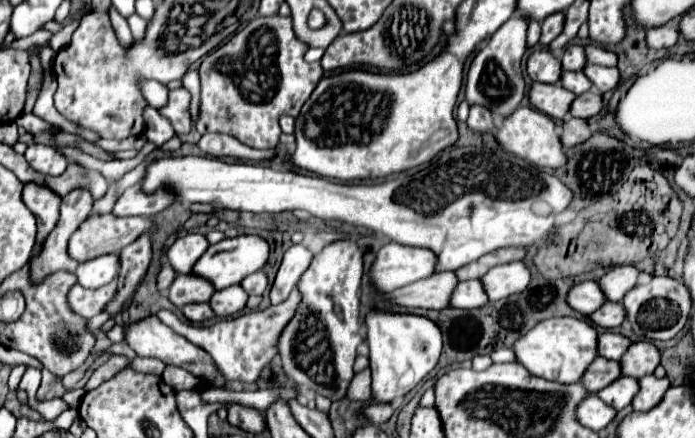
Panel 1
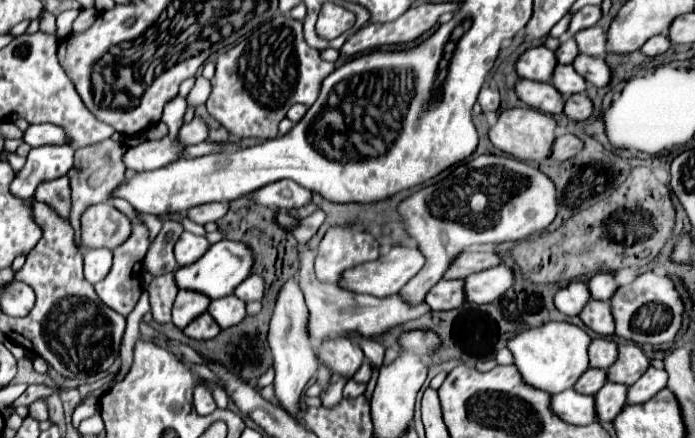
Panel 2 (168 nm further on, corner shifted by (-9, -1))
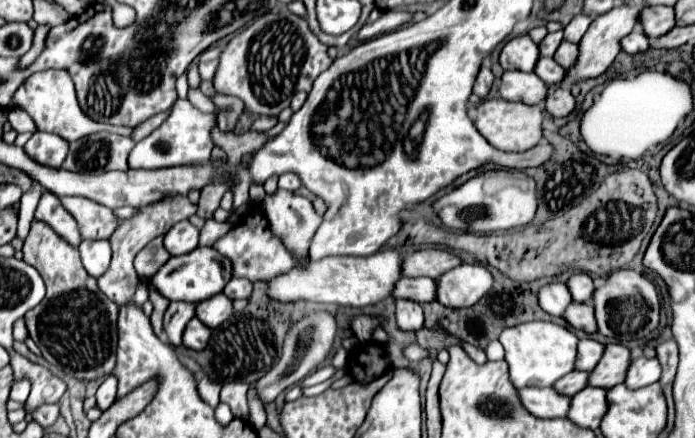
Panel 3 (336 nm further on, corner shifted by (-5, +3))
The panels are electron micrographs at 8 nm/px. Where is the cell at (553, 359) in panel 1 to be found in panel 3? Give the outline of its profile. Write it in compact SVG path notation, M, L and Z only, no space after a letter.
M527 322L515 328L505 328L499 336L499 342L505 348L505 360L509 364L511 382L515 388L543 388L553 386L559 378L575 370L577 342L579 338L553 322Z

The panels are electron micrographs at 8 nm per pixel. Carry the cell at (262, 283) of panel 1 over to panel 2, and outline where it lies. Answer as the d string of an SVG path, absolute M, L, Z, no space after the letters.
M251 274L247 280L243 280L237 288L235 288L235 296L243 302L249 302L249 300L261 300L263 298L263 278L257 276L257 274Z

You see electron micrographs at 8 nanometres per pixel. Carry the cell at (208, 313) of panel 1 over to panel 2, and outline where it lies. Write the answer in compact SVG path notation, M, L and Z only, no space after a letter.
M201 314L201 316L197 316L185 330L183 330L189 338L195 338L195 340L211 340L211 338L215 338L219 332L221 332L221 328L217 326L217 322L211 318L211 314Z

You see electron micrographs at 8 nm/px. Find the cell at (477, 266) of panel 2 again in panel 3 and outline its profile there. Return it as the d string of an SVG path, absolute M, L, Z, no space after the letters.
M419 250L411 256L405 256L403 260L403 276L429 276L439 278L443 272L449 272L451 268L459 266L461 258L447 250Z

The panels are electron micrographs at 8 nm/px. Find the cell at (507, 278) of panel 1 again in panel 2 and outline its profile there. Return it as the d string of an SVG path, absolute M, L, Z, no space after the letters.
M495 266L483 272L475 272L463 280L465 302L469 304L489 304L503 296L505 290L513 286L513 272L507 266Z

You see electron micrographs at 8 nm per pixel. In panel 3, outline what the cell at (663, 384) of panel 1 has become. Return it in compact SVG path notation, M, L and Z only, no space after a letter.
M639 356L631 362L631 368L627 372L627 378L625 378L625 386L627 388L643 388L643 386L649 386L653 382L657 382L661 376L661 364L657 358L649 360L645 356Z

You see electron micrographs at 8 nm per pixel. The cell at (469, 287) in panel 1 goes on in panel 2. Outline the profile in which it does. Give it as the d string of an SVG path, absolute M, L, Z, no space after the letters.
M439 280L425 296L433 310L453 310L463 304L463 280Z

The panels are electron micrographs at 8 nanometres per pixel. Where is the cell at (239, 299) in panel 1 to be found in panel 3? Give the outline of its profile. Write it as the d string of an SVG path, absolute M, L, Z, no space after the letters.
M223 292L211 296L209 300L203 300L197 304L197 318L207 324L209 328L217 328L233 314L233 300L227 298Z

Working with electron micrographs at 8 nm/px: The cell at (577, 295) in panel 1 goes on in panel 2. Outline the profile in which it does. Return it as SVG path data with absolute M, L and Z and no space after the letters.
M571 282L555 294L555 308L567 316L577 316L591 300L585 282Z

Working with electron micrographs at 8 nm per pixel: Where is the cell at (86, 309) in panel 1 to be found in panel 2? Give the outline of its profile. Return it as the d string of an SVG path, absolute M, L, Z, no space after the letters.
M135 224L133 226L133 232L131 236L119 246L113 250L113 266L111 266L111 272L107 274L105 280L101 280L99 284L95 284L95 290L97 290L97 296L109 306L113 308L115 312L127 316L135 304L139 302L139 296L143 292L143 282L141 282L141 262L143 262L143 256L149 248L149 228L143 226L143 224Z

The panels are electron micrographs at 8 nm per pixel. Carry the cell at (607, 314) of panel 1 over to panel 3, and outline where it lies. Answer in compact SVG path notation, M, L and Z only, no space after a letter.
M571 302L569 308L565 310L563 318L577 330L583 330L587 334L597 332L597 320L595 320L595 308L593 304L585 302Z

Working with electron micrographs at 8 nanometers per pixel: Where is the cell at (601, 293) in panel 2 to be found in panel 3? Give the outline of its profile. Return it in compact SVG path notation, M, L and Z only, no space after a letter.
M585 272L573 274L573 276L567 280L567 288L569 288L569 292L571 292L571 296L573 296L575 302L591 302L593 290L595 290L591 276L585 274Z

